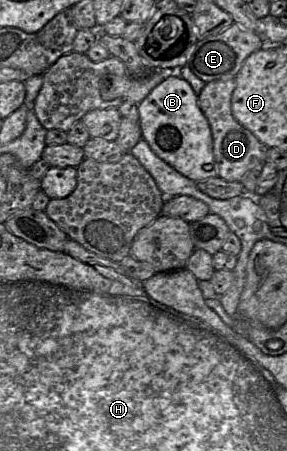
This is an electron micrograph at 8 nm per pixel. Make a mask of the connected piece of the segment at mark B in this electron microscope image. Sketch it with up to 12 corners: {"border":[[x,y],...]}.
{"border":[[170,75],[138,103],[142,138],[195,182],[218,177],[198,95]]}

